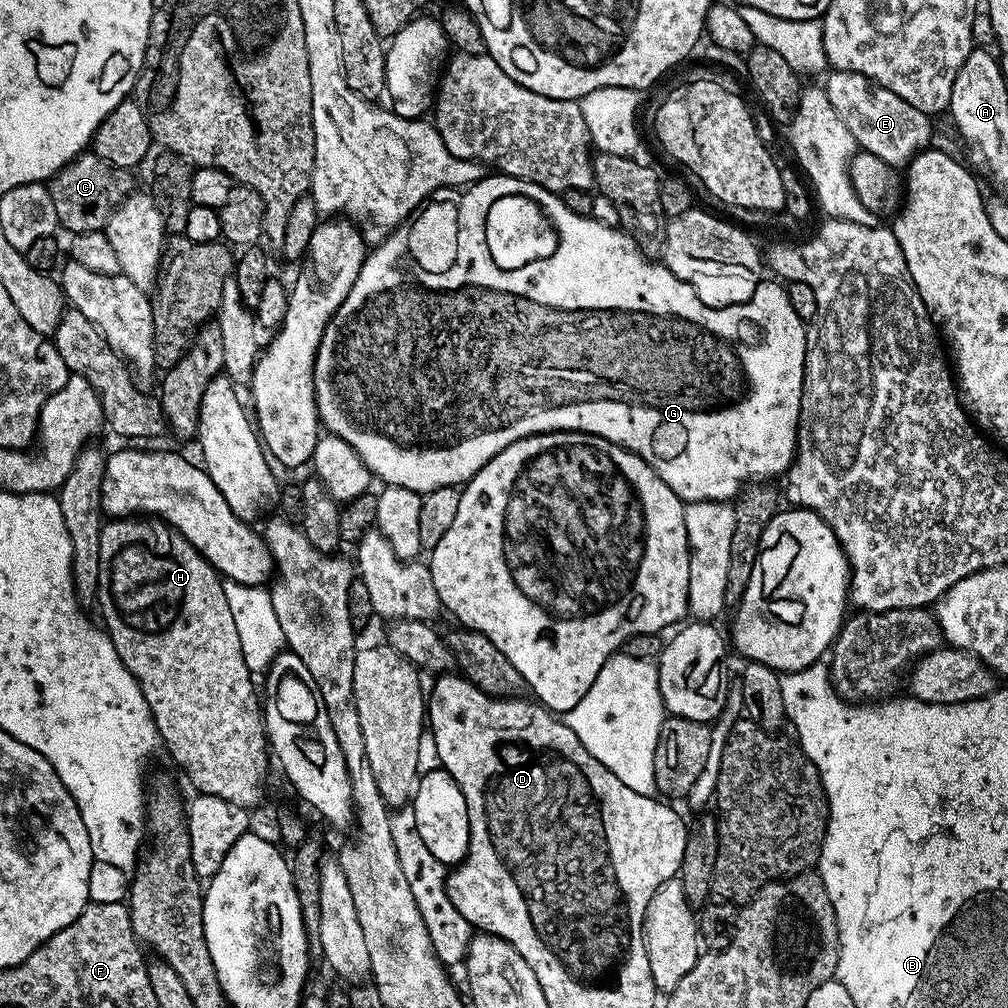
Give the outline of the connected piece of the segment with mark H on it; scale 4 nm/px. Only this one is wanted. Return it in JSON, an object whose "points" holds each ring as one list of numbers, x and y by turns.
{"points":[[112,518,101,527,100,549,98,550,98,582,96,583,95,603,100,604,102,627,114,642,114,650,118,650,118,658,134,674,146,702,150,706,150,714,158,726,158,734,162,741,163,751,172,755,172,760,184,771,184,776,196,787,195,791,202,796,222,798,222,802,230,802,239,808,255,810,264,796,264,767,270,764,269,742,264,731,264,713,262,700,258,695,258,684,254,681,254,673,246,666,246,658,242,654,242,638,238,638,238,626,234,626,234,614,230,614,230,602,224,593,226,584,219,572,193,544,186,542,178,530,174,530,162,520,155,518]]}

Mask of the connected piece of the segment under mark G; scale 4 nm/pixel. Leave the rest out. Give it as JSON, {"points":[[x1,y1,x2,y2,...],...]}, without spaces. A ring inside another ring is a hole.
{"points":[[488,174,483,180,476,181,475,184,463,188,439,188,438,191,432,193,416,209,411,218,398,225,382,243,375,245,365,255,362,270,358,274,354,286,350,286,350,294,346,294,346,302,342,302,342,306,338,306,338,310,330,318,330,322,322,334,314,362,316,413,320,416,321,425,331,435,345,440,356,451,358,458,362,458,362,462,377,481,384,480,382,482,385,485,405,487,406,490,421,494,433,492,439,488,454,488,467,484,474,474,478,474,478,470,482,470,482,466,486,466,486,462,490,462,490,458,494,458,499,452,506,450,506,446,510,446,527,436,536,436,540,432,589,432,595,436,606,438,610,442,630,450,635,456,641,456,656,471,658,478,662,478,662,482,666,482,666,486,670,486,670,490,674,490,674,494,678,494,685,502,698,500,728,502,749,482,764,482,769,478,774,478,770,476,783,477,792,467,796,454,796,423,800,417,800,403,804,389,804,355,808,349,805,321,800,320,798,314,794,314,794,306,790,306,790,298,785,285,780,282,775,282,776,284,760,282,751,289,750,295,752,297,745,304,728,304,725,308,711,308,710,305,700,301,702,296,697,289,678,279,663,262,656,261,655,264,654,261,648,260,652,258,641,252,639,244,627,232,610,224,599,224,597,220,592,219,591,215,579,216,578,213,571,212,567,207,571,208,557,193,547,192,542,186,503,174],[535,212,541,212,548,220,535,220,532,217]]}

